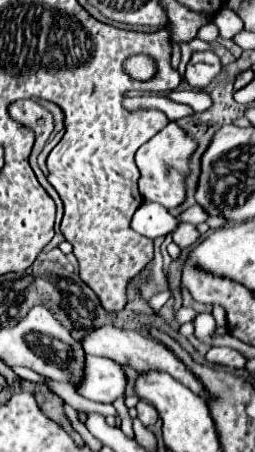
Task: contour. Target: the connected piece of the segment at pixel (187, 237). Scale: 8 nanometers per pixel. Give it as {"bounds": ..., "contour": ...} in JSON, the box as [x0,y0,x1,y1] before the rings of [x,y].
{"bounds":[172,225,200,247],"contour":[[[178,225],[172,231],[172,239],[174,239],[174,243],[178,243],[178,247],[190,247],[198,237],[200,235],[194,225]]]}

